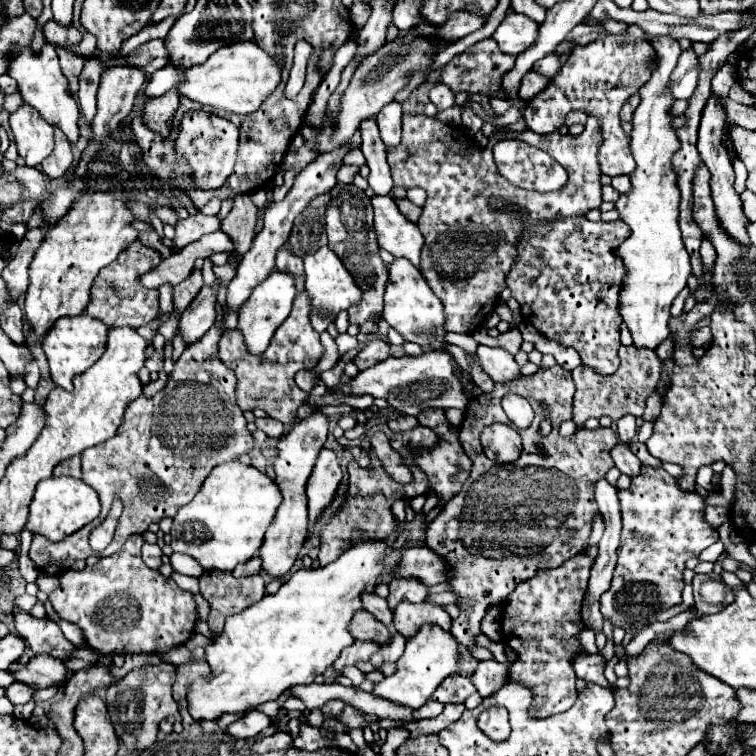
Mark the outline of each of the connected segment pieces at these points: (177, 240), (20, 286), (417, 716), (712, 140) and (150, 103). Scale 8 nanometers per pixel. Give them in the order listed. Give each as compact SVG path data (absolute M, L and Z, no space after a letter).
M195 214L189 216L187 220L179 220L175 224L175 238L173 238L173 252L179 252L181 248L185 248L187 244L199 240L205 234L217 232L221 226L221 222L217 220L217 216L205 216L205 214Z
M33 228L25 232L25 238L15 254L15 258L7 264L7 268L1 272L1 278L7 286L7 294L9 300L15 302L21 294L27 292L27 284L29 284L29 264L35 256L35 250L39 248L43 240L43 228Z
M427 700L415 714L413 714L413 722L419 722L419 720L425 720L425 718L435 718L443 712L443 704L437 702L437 700Z
M715 96L709 98L709 104L705 106L705 112L703 112L703 118L701 118L701 126L699 126L699 140L697 140L697 148L699 148L699 154L705 162L705 166L709 168L711 172L711 198L713 198L713 204L715 204L715 214L717 214L717 222L719 226L729 232L729 236L733 236L735 242L739 242L741 246L747 246L751 244L749 240L749 234L747 234L747 226L749 226L749 220L747 216L743 214L743 206L741 206L741 198L739 194L733 190L733 164L729 160L729 154L725 150L725 146L721 144L721 136L723 136L723 128L727 126L725 122L725 112L719 104L719 100Z
M177 88L169 90L161 96L147 98L147 102L143 106L143 124L151 132L159 134L161 138L167 138L173 128L173 116L179 108L179 98L181 98L181 94L177 92Z

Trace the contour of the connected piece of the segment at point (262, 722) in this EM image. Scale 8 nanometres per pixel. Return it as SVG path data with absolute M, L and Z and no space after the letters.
M257 710L257 712L249 712L243 718L235 720L229 726L229 734L237 736L237 738L253 738L261 730L265 730L269 724L271 724L271 718L267 714L263 714L263 712Z

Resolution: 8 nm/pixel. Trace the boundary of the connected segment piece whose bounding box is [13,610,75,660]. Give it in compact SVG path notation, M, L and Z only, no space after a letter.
M15 610L13 614L15 614L15 628L17 628L19 636L25 638L25 642L29 644L29 648L35 654L47 652L47 654L63 660L67 654L73 652L75 646L63 636L61 628L55 622L51 622L47 618L37 620L23 610Z

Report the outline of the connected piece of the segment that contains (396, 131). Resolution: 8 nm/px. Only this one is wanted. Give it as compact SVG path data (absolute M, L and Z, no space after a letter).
M391 102L377 114L377 124L381 130L381 138L387 148L397 146L401 142L401 104Z

